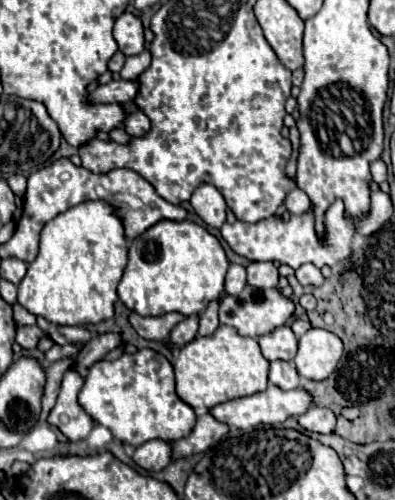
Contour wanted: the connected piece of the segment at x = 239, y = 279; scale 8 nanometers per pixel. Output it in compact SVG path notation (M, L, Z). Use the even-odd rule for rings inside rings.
M230 265L224 281L224 291L228 295L238 295L246 287L246 269L242 265Z

